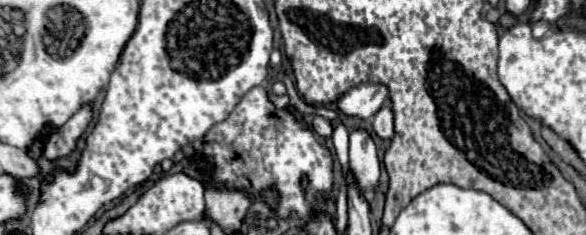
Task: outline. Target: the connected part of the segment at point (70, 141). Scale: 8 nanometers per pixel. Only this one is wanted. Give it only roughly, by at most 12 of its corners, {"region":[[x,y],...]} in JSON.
{"region":[[83,106],[45,144],[45,156],[55,160],[75,150],[77,138],[91,122]]}

